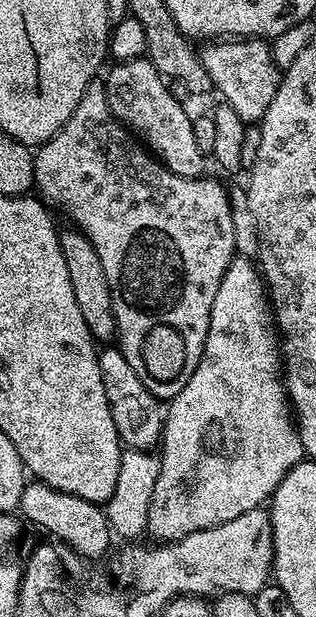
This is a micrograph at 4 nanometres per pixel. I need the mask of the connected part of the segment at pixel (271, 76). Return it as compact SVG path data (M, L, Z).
M250 37L238 41L211 41L202 48L201 54L205 69L209 69L211 86L220 91L222 102L237 112L237 117L248 125L258 124L269 109L269 101L279 88L280 67L274 63L271 48L264 40Z

